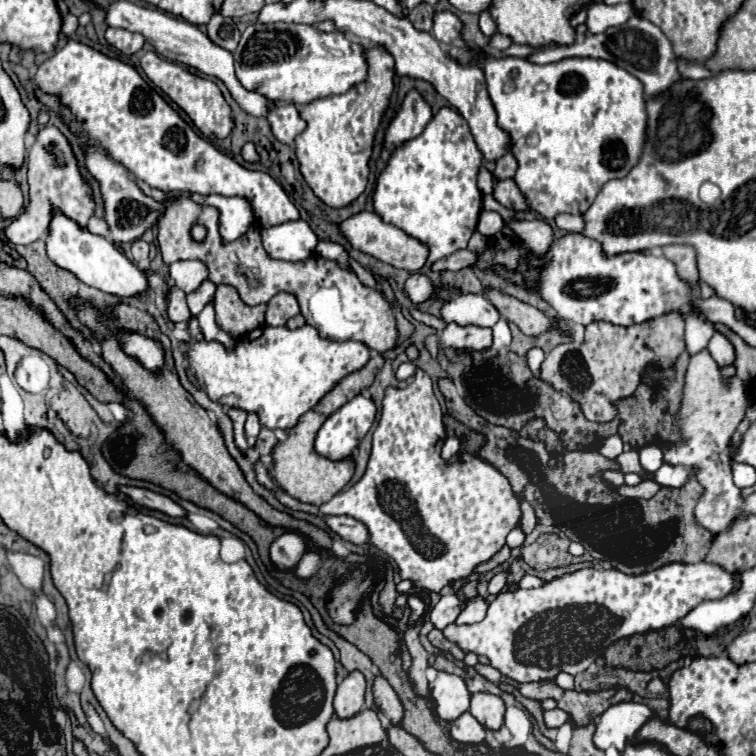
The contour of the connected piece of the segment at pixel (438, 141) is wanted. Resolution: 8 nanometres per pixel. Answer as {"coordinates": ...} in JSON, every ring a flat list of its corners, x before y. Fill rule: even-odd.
{"coordinates":[[444,106,416,140,396,148,388,166,378,176,374,192,376,214,430,246,426,266,468,246,482,212,482,192,476,186,480,162,482,152,474,142,468,122,454,108],[418,186,428,188,416,194]]}

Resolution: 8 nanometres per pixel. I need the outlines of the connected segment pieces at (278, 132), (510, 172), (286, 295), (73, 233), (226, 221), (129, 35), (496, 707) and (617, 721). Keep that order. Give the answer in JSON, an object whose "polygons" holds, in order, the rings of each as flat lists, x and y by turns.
{"polygons":[[[276,104,276,106,272,106,272,110,268,114,268,120,270,120,274,136,280,142,286,142,290,146,294,144,296,136,300,132,304,132,304,128,306,128,306,124,300,116,300,110,294,104]],[[508,154,508,156,502,156,498,162,496,162,496,168,494,168,494,176,496,178,514,178,514,174,516,174,516,170,518,170,518,160,512,156,512,154]],[[278,292,270,302,266,310,266,324,268,326,284,326,288,318,300,314,300,306,294,294,290,292]],[[54,214,50,234,46,236,46,250,50,260,54,260,60,268,70,270,78,276,78,280,106,294,118,298,132,298,138,294,146,294,150,290,150,270,142,270,138,264,128,260,112,242,108,242,102,236,94,236,88,230,82,230,64,214]],[[191,193,191,198,198,200,200,204,212,204,220,210,220,234,224,242,232,242,238,236,246,232,246,216,250,216,250,206,242,198,226,198,226,196,200,196,198,193]],[[108,28,106,30,106,40,118,48,120,52,124,54,136,54,142,46,144,46,144,36,142,34,136,34,136,32,130,32,130,30,124,30,124,28]],[[476,692,470,698,470,714,490,730,498,730,504,722,504,702,500,696]],[[620,702,610,706,596,720,596,748,606,750,608,746,616,746,622,750,626,746,626,740,630,740,652,714,654,712,640,702]]]}

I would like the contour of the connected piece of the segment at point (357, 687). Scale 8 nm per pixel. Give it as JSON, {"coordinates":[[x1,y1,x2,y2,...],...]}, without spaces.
{"coordinates":[[350,672,336,688,334,710,338,718,350,718,364,708,364,690,366,680,360,672]]}

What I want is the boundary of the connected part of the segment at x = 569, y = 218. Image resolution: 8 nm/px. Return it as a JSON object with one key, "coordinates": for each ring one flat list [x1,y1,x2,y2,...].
{"coordinates":[[558,214,554,218,554,222,558,224,558,228,564,228,568,232,580,232,580,228,584,226,584,222,578,216,572,216,572,214]]}

